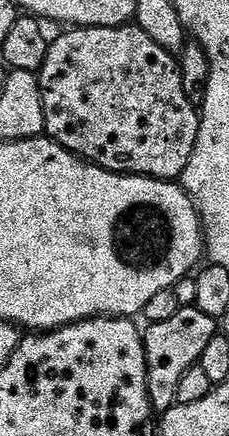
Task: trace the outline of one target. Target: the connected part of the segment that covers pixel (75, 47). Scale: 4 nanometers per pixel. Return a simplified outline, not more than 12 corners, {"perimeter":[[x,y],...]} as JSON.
{"perimeter":[[133,23],[71,27],[36,73],[45,135],[177,181],[199,109]]}

